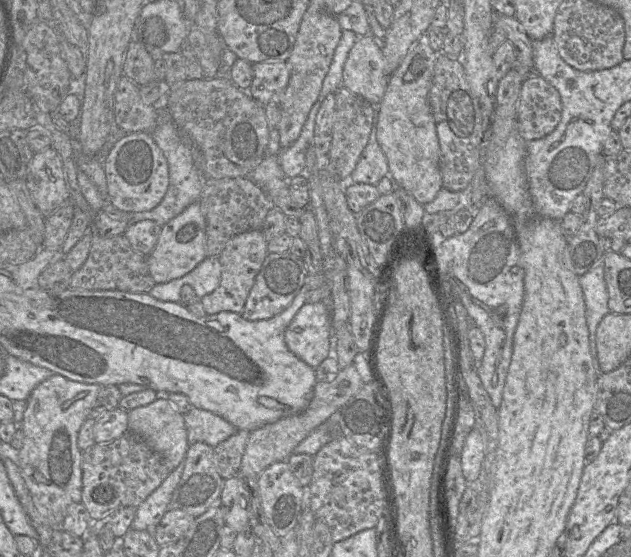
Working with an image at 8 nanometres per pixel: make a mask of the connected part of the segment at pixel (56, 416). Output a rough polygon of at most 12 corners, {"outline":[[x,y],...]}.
{"outline":[[54,373],[32,390],[18,466],[62,527],[82,500],[77,437],[100,387]]}

